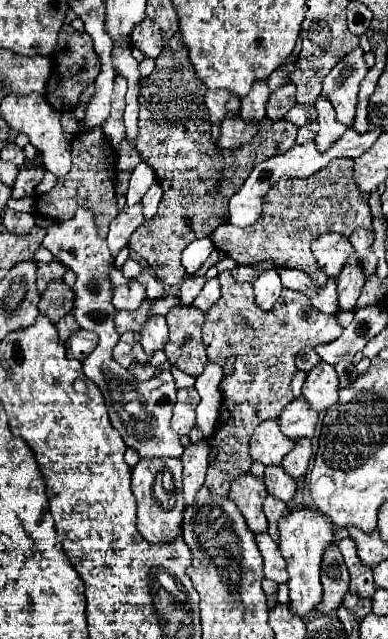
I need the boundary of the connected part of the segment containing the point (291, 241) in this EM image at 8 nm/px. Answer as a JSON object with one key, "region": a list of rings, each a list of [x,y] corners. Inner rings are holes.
{"region":[[[334,159],[326,169],[318,171],[308,179],[282,177],[268,193],[264,215],[258,223],[250,227],[234,227],[224,223],[218,227],[210,239],[216,249],[222,249],[224,255],[232,257],[238,265],[258,265],[266,259],[272,259],[276,267],[300,269],[310,275],[310,279],[324,287],[328,279],[318,271],[318,263],[312,257],[310,243],[328,231],[352,235],[356,229],[372,229],[372,215],[368,207],[368,195],[362,195],[354,183],[354,161]]]}

